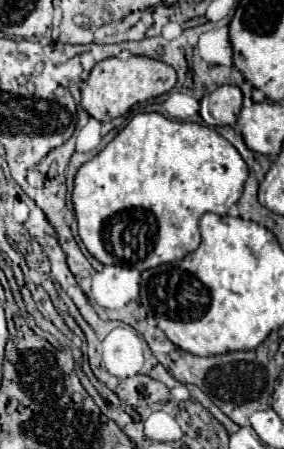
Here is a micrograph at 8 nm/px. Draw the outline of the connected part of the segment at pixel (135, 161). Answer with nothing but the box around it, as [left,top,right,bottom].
[73,112,247,272]

